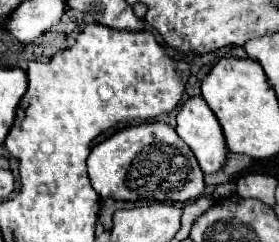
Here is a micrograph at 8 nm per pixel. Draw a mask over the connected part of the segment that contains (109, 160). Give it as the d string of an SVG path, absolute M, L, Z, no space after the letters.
M165 122L129 126L97 144L87 158L89 178L101 198L129 202L189 202L205 190L203 172L191 148Z

